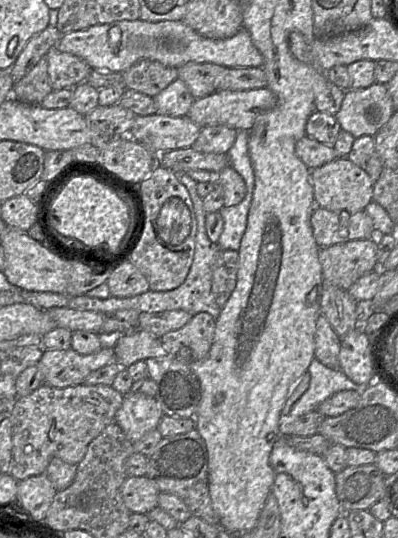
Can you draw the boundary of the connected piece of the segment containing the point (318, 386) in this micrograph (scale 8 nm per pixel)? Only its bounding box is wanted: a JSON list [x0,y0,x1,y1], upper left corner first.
[290,358,367,418]

